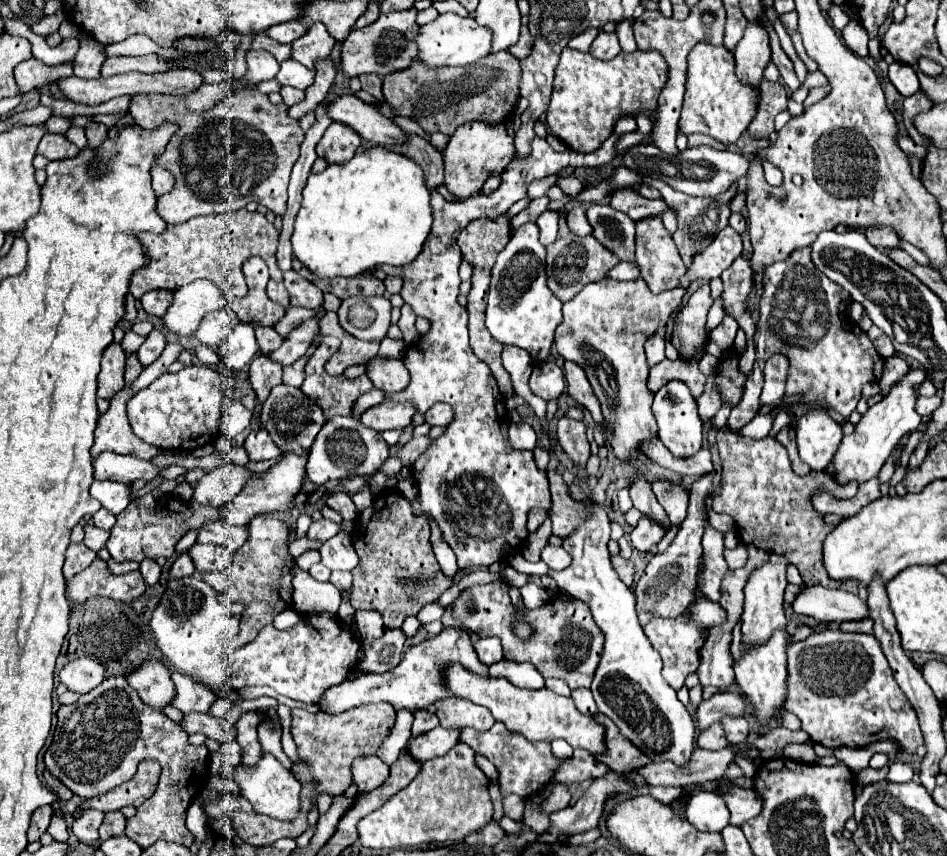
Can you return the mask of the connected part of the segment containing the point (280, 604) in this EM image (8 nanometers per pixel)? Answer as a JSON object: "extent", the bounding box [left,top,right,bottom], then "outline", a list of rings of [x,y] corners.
{"extent":[203,516,295,646],"outline":[[[257,516],[249,522],[247,528],[249,528],[249,538],[233,554],[233,566],[229,566],[223,572],[203,576],[203,580],[207,584],[211,584],[219,592],[225,592],[225,596],[229,596],[229,600],[241,602],[243,608],[245,608],[243,614],[241,614],[237,646],[243,646],[243,644],[255,640],[259,630],[265,624],[271,624],[273,618],[281,610],[293,606],[293,600],[291,600],[291,594],[293,594],[291,568],[295,566],[295,560],[287,550],[289,526],[279,518]]]}

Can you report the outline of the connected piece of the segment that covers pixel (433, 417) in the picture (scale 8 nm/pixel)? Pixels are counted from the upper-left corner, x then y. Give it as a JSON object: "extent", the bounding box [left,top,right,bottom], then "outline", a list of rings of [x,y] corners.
{"extent":[425,404,453,426],"outline":[[[435,404],[425,412],[425,422],[431,426],[447,426],[453,420],[453,408],[449,404]]]}

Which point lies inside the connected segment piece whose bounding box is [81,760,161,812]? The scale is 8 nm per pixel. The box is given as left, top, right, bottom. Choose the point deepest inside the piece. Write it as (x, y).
(133, 793)

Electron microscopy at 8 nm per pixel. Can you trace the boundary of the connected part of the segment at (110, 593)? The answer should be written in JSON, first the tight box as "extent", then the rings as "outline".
{"extent":[67,558,145,604],"outline":[[[99,558],[91,562],[83,572],[73,576],[67,584],[67,598],[73,604],[83,604],[89,596],[107,596],[115,600],[135,600],[145,592],[141,572],[127,572],[115,576],[107,570],[107,564]]]}

